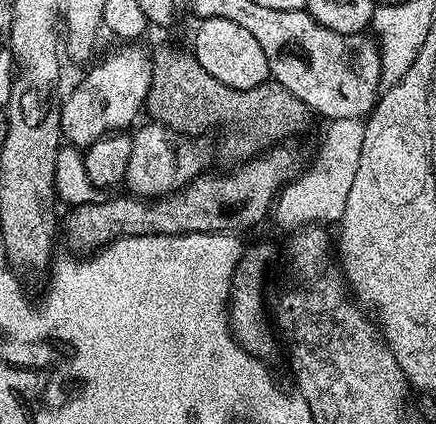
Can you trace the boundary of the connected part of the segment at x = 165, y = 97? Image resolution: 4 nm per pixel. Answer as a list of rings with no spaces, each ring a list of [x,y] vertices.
[[[166,45],[163,49],[153,50],[151,65],[152,79],[144,102],[145,112],[147,114],[150,112],[154,116],[151,118],[157,124],[167,125],[179,135],[206,135],[211,132],[209,129],[232,131],[236,125],[242,125],[242,123],[274,123],[274,127],[278,129],[270,129],[270,131],[274,131],[272,137],[278,139],[272,139],[273,147],[279,144],[279,141],[294,139],[297,133],[304,132],[310,125],[312,112],[309,106],[300,99],[296,99],[296,95],[292,95],[292,91],[288,91],[283,85],[267,83],[251,89],[228,87],[220,83],[220,79],[212,79],[212,75],[208,75],[204,67],[200,67],[200,63],[189,48],[173,49],[172,46]]]

